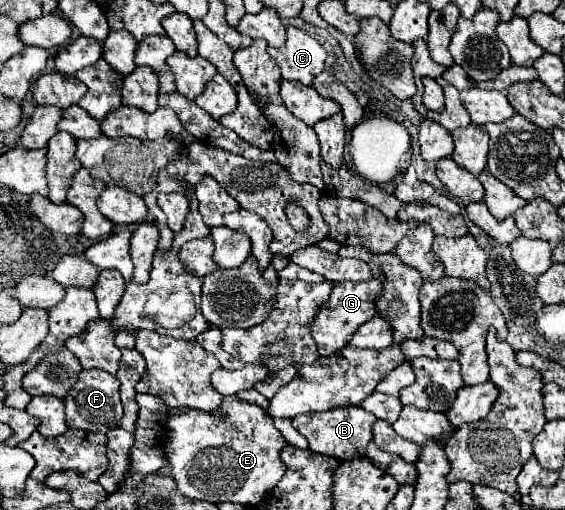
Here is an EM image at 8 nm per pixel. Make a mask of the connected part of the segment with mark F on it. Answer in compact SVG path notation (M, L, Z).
M82 369L76 385L68 391L66 399L66 425L70 429L84 429L94 433L108 433L110 427L116 427L122 417L122 401L120 401L120 381L98 369Z

